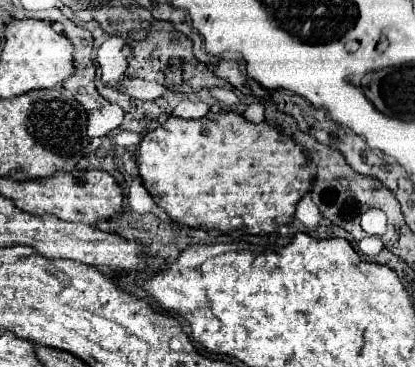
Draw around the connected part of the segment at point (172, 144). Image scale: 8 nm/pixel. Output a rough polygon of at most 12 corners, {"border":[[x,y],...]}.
{"border":[[168,117],[138,169],[172,221],[276,233],[312,183],[292,137]]}

